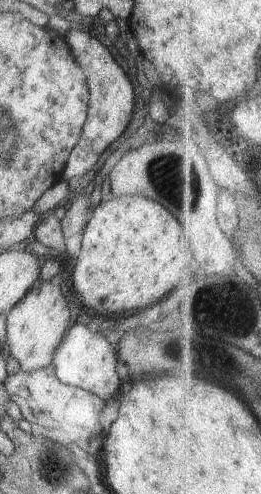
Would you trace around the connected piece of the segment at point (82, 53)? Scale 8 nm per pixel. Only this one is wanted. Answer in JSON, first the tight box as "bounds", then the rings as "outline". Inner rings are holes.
{"bounds":[61,30,134,181],"outline":[[[81,30],[66,31],[63,37],[65,43],[70,46],[70,52],[76,58],[76,64],[86,74],[87,87],[90,92],[86,120],[83,122],[78,142],[72,147],[61,172],[61,180],[67,181],[74,176],[80,177],[93,168],[98,156],[128,126],[134,106],[134,90],[126,74],[122,72],[122,68],[114,62],[108,49],[96,37]]]}

